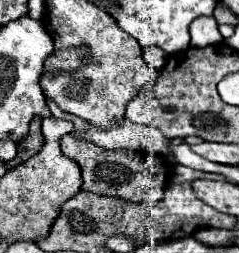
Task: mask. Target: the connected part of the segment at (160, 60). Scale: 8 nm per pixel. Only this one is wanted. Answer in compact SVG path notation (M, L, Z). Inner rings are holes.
M143 47L143 55L145 55L145 61L155 69L163 67L165 59L167 59L167 53L159 47Z

